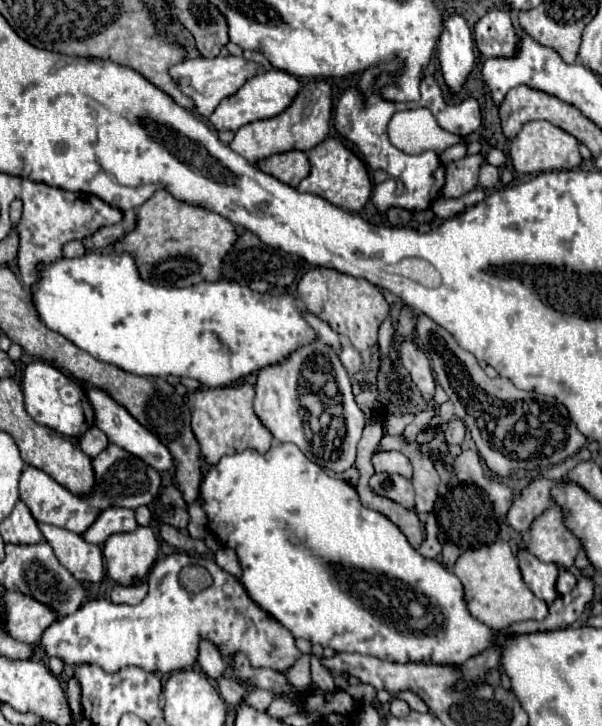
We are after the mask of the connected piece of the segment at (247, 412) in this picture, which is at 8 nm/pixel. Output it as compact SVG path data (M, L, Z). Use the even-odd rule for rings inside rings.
M242 382L220 388L200 388L188 394L192 430L208 464L216 464L224 454L236 454L246 448L254 448L258 452L266 452L270 448L274 438L268 434L268 428L260 422L260 418L256 418L256 412L252 410L252 392L254 386L250 382Z

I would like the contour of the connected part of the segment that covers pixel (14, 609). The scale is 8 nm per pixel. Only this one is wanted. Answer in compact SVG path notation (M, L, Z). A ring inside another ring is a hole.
M6 592L4 604L8 634L26 644L36 644L42 632L56 620L56 612L50 606L20 592Z

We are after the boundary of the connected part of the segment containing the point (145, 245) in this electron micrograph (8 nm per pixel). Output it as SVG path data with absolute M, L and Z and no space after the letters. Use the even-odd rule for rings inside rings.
M156 190L136 212L136 228L116 240L112 250L136 254L136 268L144 282L156 286L192 286L220 276L224 254L236 242L234 226L216 212L178 202L166 190Z

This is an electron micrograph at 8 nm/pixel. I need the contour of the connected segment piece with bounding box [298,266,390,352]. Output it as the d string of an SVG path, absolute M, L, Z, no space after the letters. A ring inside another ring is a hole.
M324 266L310 268L302 276L298 284L298 292L300 292L300 302L302 306L306 306L308 312L314 312L322 320L326 320L332 326L332 330L348 338L352 346L360 352L366 352L374 346L378 336L378 326L390 312L388 302L384 302L382 290L378 286L354 276L342 274L334 268L324 268Z

